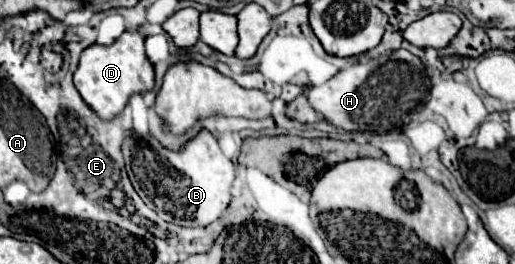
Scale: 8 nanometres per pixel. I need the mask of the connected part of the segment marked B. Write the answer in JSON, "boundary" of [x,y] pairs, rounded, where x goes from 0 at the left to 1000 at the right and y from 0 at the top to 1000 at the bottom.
{"boundary":[[[390,492],[355,576],[320,568],[301,523],[270,530],[262,508],[239,545],[243,629],[258,712],[274,758],[320,841],[383,864],[417,841],[449,765],[449,697],[456,682],[456,621],[429,576],[406,492]]]}

